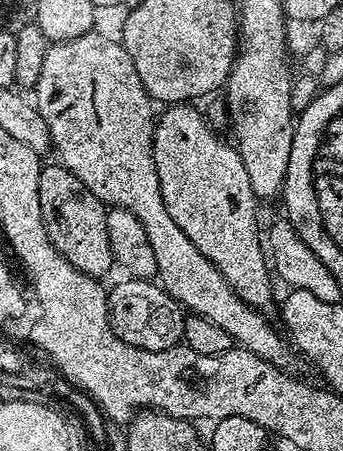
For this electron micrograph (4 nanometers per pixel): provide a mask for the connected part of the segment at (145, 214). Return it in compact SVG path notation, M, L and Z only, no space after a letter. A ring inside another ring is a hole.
M94 30L74 40L50 43L47 58L43 58L43 74L39 74L39 82L35 85L35 105L47 122L52 147L61 155L58 156L60 163L71 170L71 174L75 174L75 178L79 178L79 182L83 182L83 186L87 186L87 190L91 190L91 194L95 194L102 204L130 211L139 220L155 252L158 266L156 279L177 303L190 313L205 316L223 327L240 347L245 347L264 361L277 367L290 367L290 345L284 337L277 334L258 309L242 302L227 278L223 278L217 267L199 254L195 242L191 242L191 238L187 238L187 234L183 234L183 230L171 222L171 214L167 214L167 206L163 206L163 194L159 190L159 170L155 170L154 101L145 93L143 82L139 82L139 74L135 74L135 66L127 50L114 37L112 40L109 36L100 36L99 32Z

